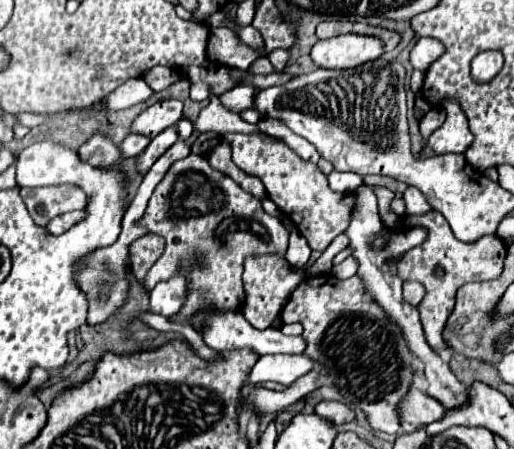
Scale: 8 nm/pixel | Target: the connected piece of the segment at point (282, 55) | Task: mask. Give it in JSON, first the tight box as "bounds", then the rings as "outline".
{"bounds":[269,49,289,71],"outline":[[[275,49],[269,54],[269,60],[277,71],[283,71],[289,60],[288,50]]]}

